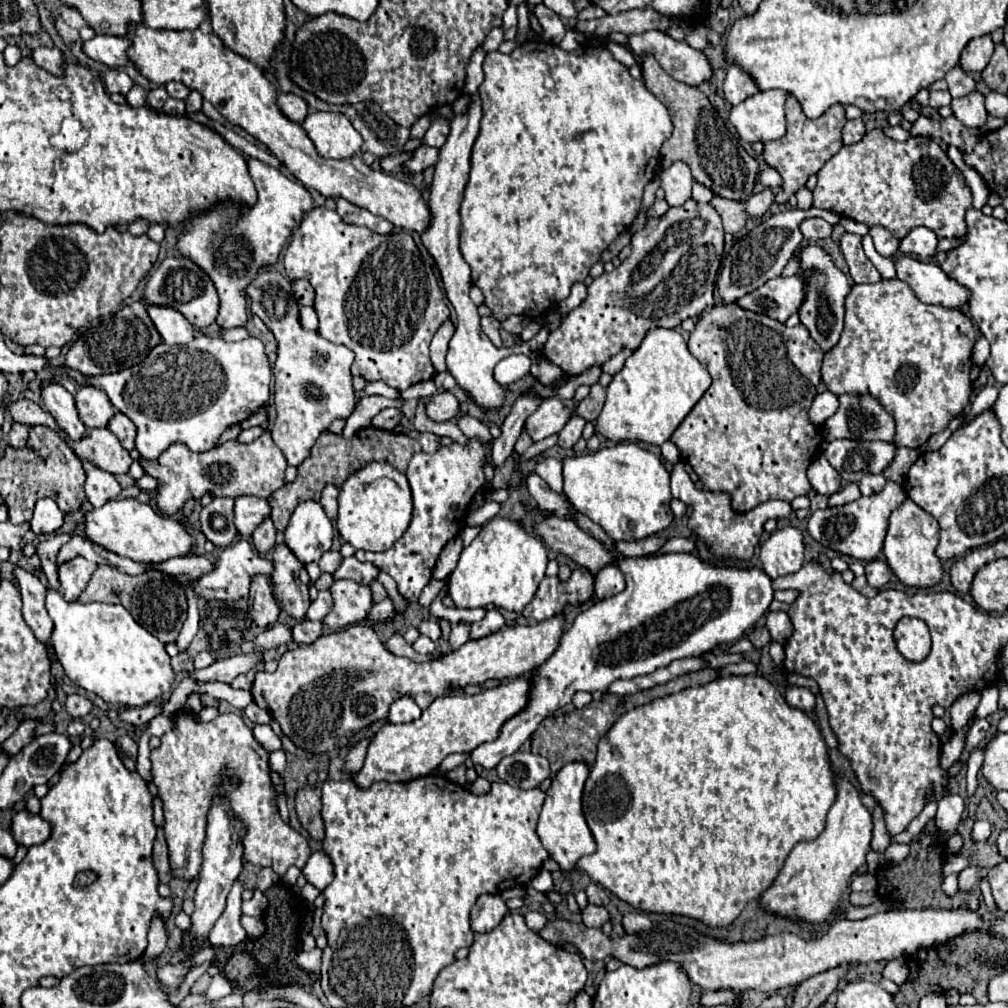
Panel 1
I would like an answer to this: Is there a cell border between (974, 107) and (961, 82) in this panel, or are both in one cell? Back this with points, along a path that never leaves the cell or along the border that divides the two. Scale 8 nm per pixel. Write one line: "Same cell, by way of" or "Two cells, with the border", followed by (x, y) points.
Two cells, with the border (953, 98), (965, 97), (966, 95), (972, 93), (972, 91), (975, 91), (979, 88)

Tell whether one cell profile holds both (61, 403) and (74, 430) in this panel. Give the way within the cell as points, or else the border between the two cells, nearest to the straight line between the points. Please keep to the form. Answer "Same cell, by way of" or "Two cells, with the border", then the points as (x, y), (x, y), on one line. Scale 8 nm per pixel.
Same cell, by way of (73, 430)

